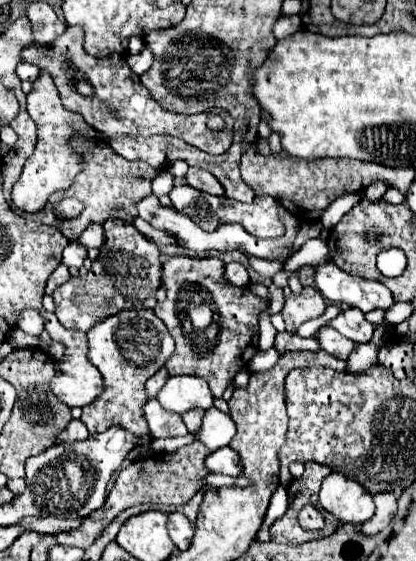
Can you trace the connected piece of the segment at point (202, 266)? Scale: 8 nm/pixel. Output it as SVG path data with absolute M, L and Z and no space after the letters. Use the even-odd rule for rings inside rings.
M172 256L164 262L162 270L162 284L168 292L166 302L156 304L154 308L156 316L166 324L176 342L176 350L166 362L168 376L200 376L210 384L216 398L224 394L234 374L255 354L260 338L258 314L268 306L250 288L226 284L222 272L224 264L216 258L192 260L186 256ZM200 296L208 296L208 304L202 304ZM200 310L206 310L206 314L200 314Z

